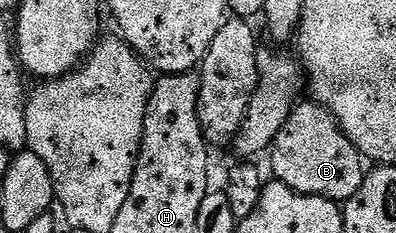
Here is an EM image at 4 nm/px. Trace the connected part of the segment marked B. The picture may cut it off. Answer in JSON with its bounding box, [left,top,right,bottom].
[270,99,365,203]

